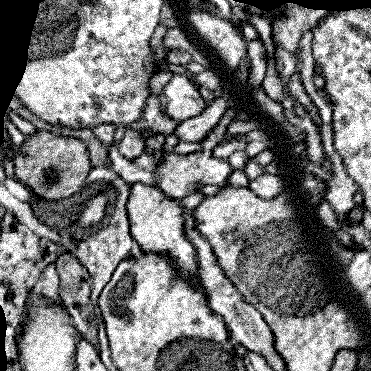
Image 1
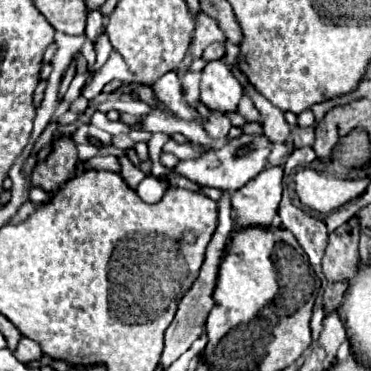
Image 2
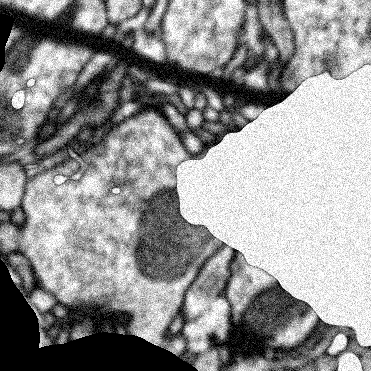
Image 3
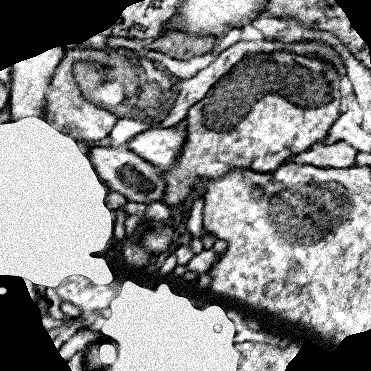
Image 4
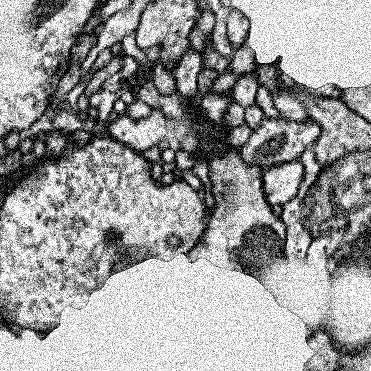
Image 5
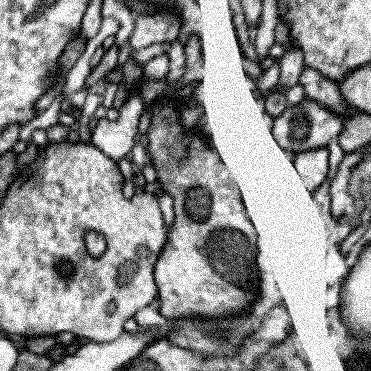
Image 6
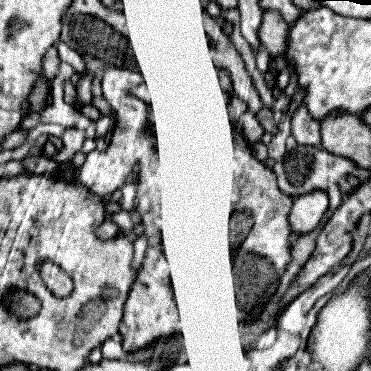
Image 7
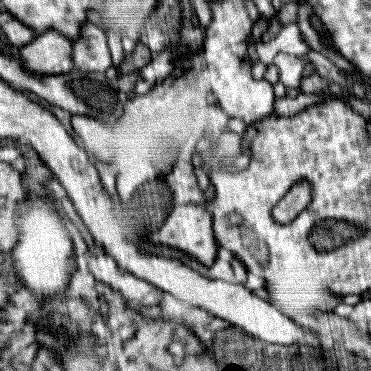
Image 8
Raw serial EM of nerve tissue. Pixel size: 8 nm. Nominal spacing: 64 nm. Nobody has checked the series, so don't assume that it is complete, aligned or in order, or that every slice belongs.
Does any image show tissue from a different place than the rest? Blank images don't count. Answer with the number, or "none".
none

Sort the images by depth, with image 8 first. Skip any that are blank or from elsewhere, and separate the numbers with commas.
8, 7, 6, 5, 4, 3, 2, 1

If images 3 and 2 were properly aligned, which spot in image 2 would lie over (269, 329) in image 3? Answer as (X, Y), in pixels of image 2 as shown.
(254, 351)

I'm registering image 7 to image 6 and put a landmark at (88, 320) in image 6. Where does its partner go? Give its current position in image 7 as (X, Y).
(54, 356)

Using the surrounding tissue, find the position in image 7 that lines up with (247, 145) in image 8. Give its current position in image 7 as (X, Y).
(97, 218)

